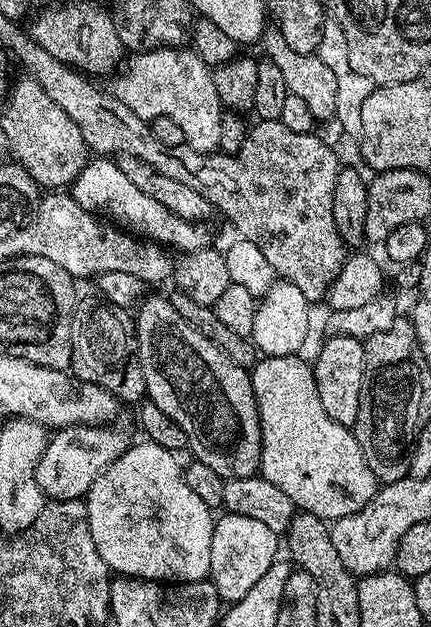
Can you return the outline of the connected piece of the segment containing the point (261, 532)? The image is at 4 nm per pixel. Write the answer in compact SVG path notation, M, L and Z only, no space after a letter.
M229 512L221 514L215 519L211 532L209 577L221 599L233 604L242 599L276 561L280 536L254 518Z

